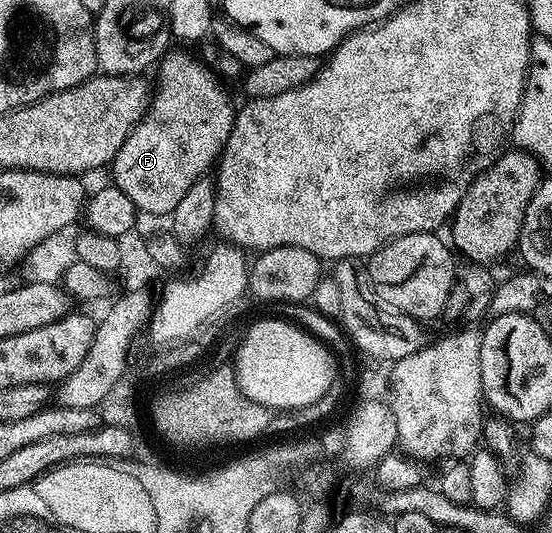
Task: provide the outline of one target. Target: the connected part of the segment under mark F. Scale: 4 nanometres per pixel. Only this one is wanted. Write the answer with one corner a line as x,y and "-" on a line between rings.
169,50
160,57
157,92
155,88
144,115
113,159
112,183
135,202
138,213
168,217
183,194
220,161
233,129
235,104
225,93
226,85
204,60
193,56

